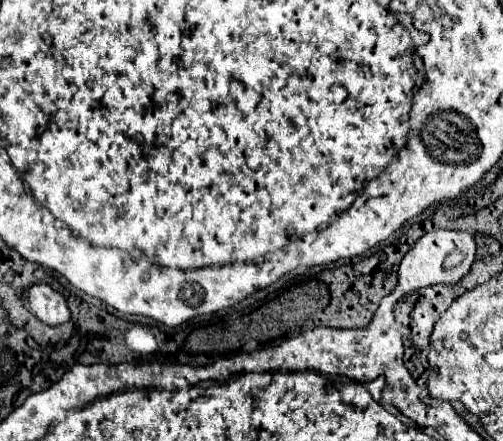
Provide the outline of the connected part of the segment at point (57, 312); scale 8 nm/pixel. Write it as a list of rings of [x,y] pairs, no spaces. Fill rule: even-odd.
[[[47,283],[31,285],[27,291],[27,299],[33,315],[45,325],[61,325],[71,317],[65,297],[59,291],[51,289]]]

